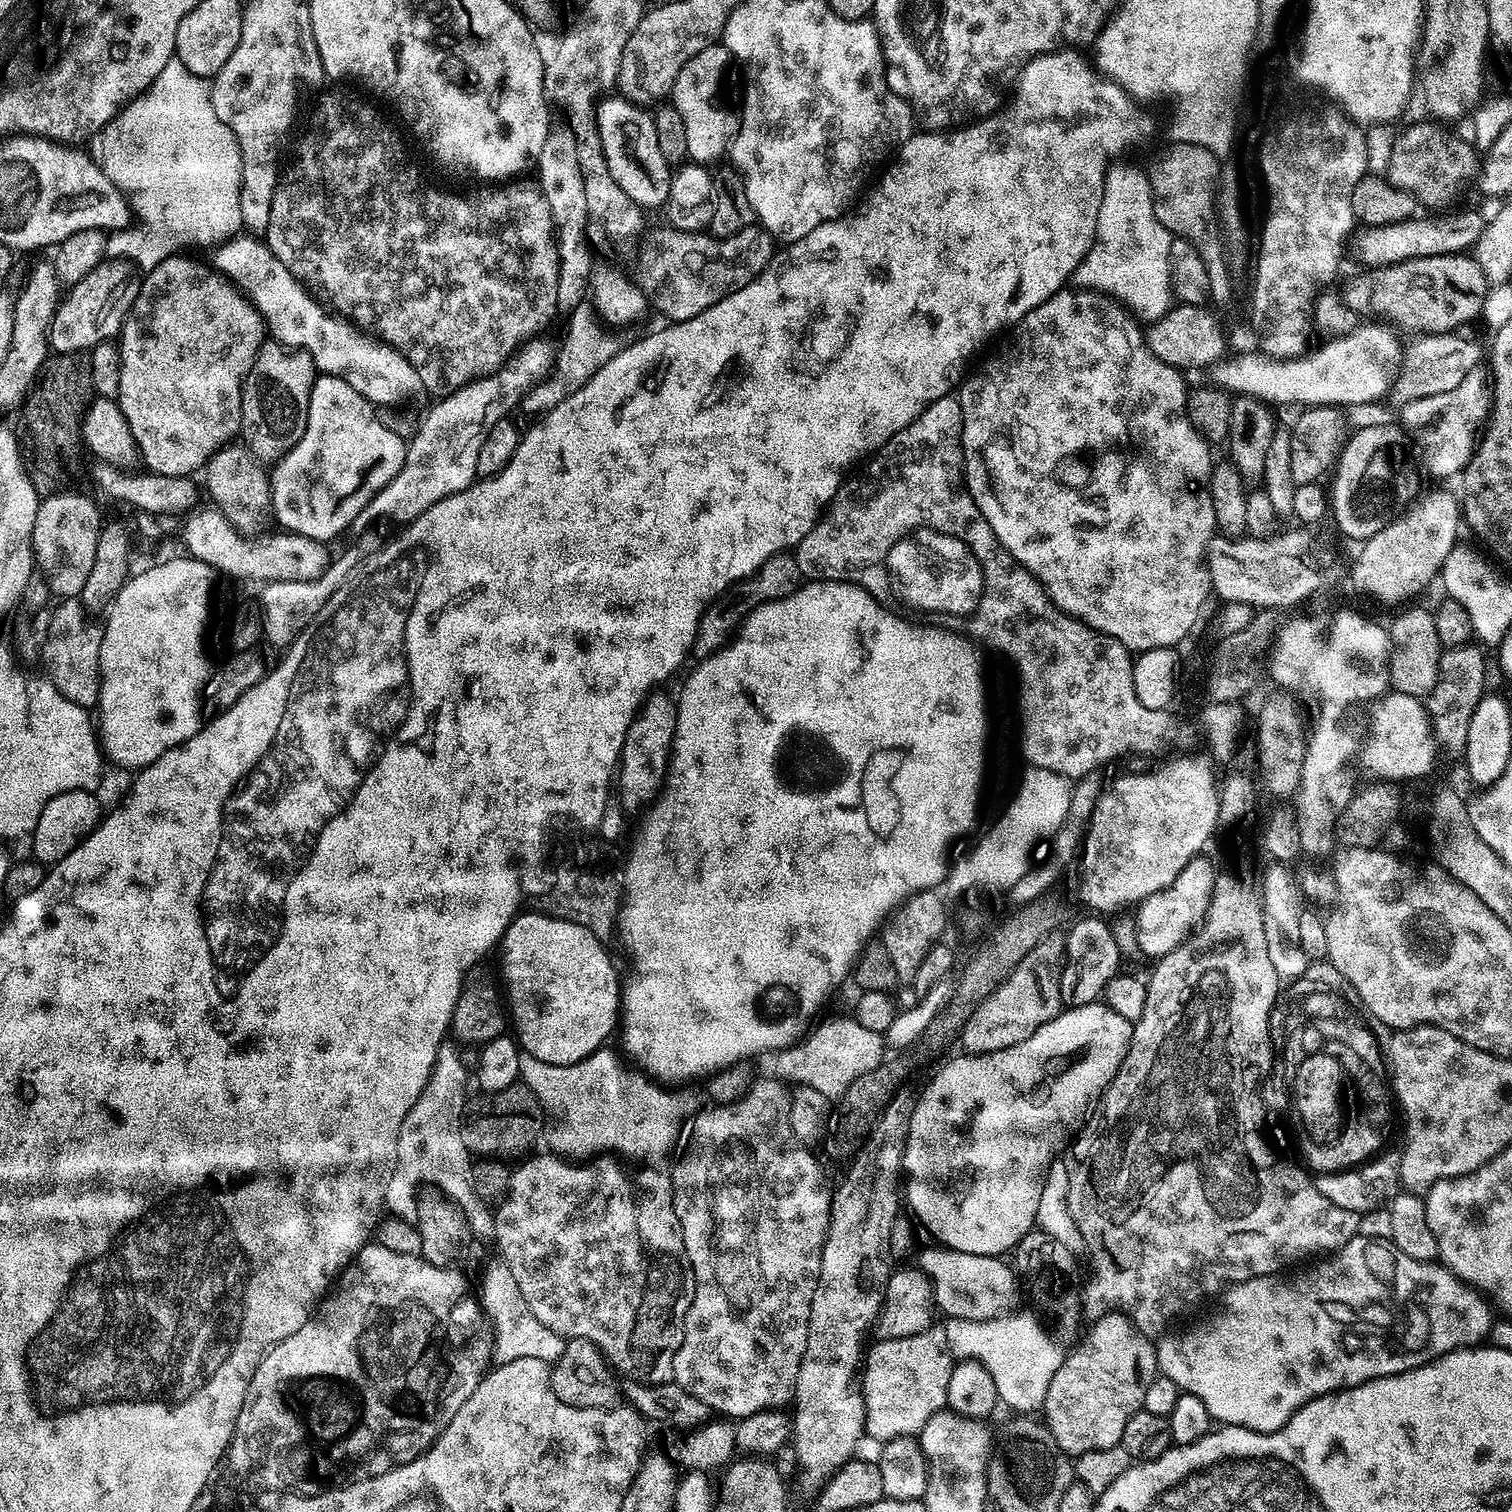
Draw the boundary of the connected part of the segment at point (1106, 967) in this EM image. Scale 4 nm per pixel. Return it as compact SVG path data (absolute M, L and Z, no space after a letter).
M1096 914L1085 915L1085 920L1080 920L1064 936L1064 963L1060 970L1060 1003L1065 1009L1081 1008L1087 1004L1097 1003L1104 995L1106 982L1114 978L1121 971L1120 944L1112 933L1112 928L1107 924L1107 919Z

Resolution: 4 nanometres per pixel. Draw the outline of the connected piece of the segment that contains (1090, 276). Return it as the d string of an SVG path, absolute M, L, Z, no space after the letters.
M1113 163L1104 179L1096 241L1077 266L1074 280L1081 289L1115 296L1141 321L1155 322L1174 307L1174 237L1156 213L1149 173L1120 163Z

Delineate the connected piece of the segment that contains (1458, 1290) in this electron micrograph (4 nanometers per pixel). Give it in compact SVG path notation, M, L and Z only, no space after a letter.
M1359 1234L1350 1242L1346 1242L1346 1246L1341 1248L1339 1252L1329 1255L1327 1258L1321 1260L1324 1261L1322 1261L1317 1268L1312 1268L1309 1270L1309 1272L1300 1272L1297 1274L1297 1276L1288 1276L1292 1274L1284 1274L1281 1276L1255 1276L1254 1278L1250 1278L1241 1284L1232 1285L1227 1292L1223 1293L1222 1301L1224 1300L1224 1305L1221 1306L1220 1312L1214 1313L1209 1320L1204 1320L1201 1322L1201 1324L1196 1324L1193 1326L1193 1328L1188 1328L1185 1330L1185 1332L1178 1333L1177 1336L1172 1336L1173 1334L1165 1335L1163 1339L1156 1344L1156 1367L1159 1375L1170 1378L1170 1382L1177 1384L1181 1392L1189 1392L1190 1394L1194 1394L1194 1398L1202 1398L1202 1402L1205 1404L1206 1410L1210 1410L1213 1421L1219 1422L1221 1425L1231 1426L1234 1428L1249 1428L1255 1432L1276 1432L1282 1425L1284 1425L1285 1422L1288 1421L1290 1417L1293 1416L1294 1413L1296 1413L1297 1410L1299 1410L1302 1406L1306 1406L1318 1396L1328 1396L1330 1393L1338 1392L1342 1388L1353 1388L1359 1384L1370 1382L1374 1378L1382 1378L1383 1376L1389 1376L1390 1374L1402 1374L1406 1370L1414 1370L1418 1366L1429 1364L1431 1360L1437 1360L1437 1358L1439 1358L1442 1354L1446 1354L1447 1352L1456 1352L1459 1350L1459 1348L1470 1348L1489 1339L1494 1323L1494 1315L1492 1316L1493 1305L1490 1303L1489 1297L1485 1295L1484 1292L1473 1288L1471 1284L1464 1283L1463 1280L1460 1280L1453 1272L1448 1271L1448 1269L1439 1262L1415 1260L1414 1258L1410 1258L1410 1254L1402 1254L1402 1250L1398 1250L1395 1244L1389 1241L1366 1238L1365 1236Z

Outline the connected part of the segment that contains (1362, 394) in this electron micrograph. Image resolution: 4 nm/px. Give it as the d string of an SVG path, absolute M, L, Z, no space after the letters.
M1364 322L1353 332L1337 340L1323 341L1320 349L1295 360L1276 361L1276 406L1300 404L1372 404L1392 388L1402 372L1400 340L1395 327L1384 322Z

